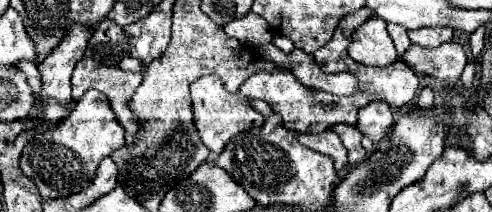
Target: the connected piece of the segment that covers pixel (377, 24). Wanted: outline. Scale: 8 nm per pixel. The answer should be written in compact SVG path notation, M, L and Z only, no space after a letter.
M376 16L354 30L348 54L352 60L366 66L388 66L398 60L394 42L386 30L386 22Z

